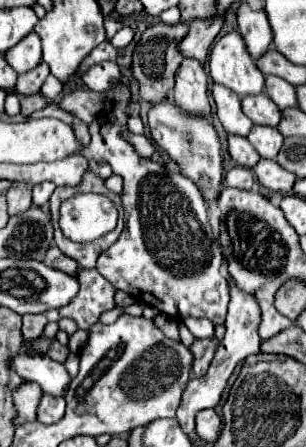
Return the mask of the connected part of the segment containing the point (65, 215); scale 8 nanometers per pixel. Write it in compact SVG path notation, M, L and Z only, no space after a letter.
M77 193L61 205L61 229L75 243L89 243L113 231L117 209L97 193Z

